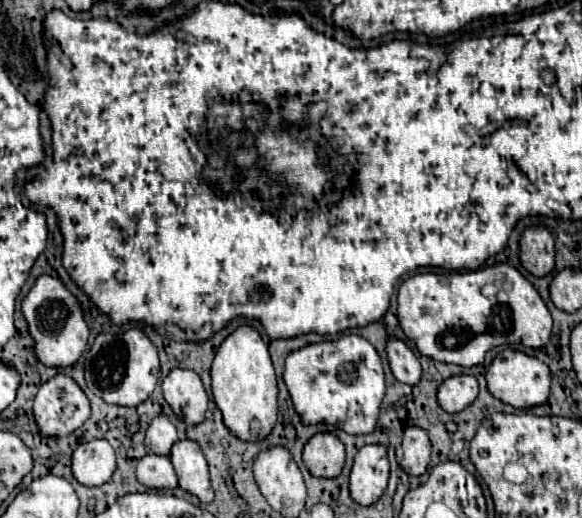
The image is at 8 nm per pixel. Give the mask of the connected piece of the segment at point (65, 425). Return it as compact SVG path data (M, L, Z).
M57 374L53 380L45 382L39 388L39 392L33 400L33 416L35 416L35 422L37 422L41 436L45 436L45 438L69 436L79 426L83 426L83 422L89 418L89 400L83 394L83 390L69 376Z

